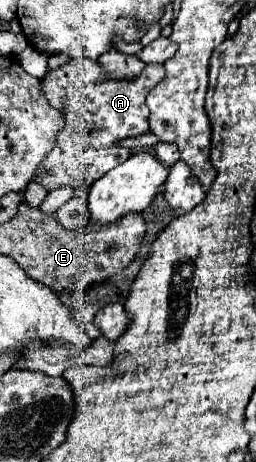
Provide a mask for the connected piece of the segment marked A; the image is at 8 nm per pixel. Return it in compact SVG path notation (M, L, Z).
M69 60L61 68L49 70L47 76L43 78L43 92L51 106L65 112L65 128L59 132L55 148L41 162L35 180L41 182L47 190L55 190L61 184L71 184L73 188L81 188L81 186L91 186L111 168L125 162L131 151L125 147L117 147L117 140L149 132L149 108L145 104L145 96L157 86L157 82L163 80L163 76L165 76L163 64L147 64L143 72L133 80L111 80L103 76L103 68L98 61L93 60Z

